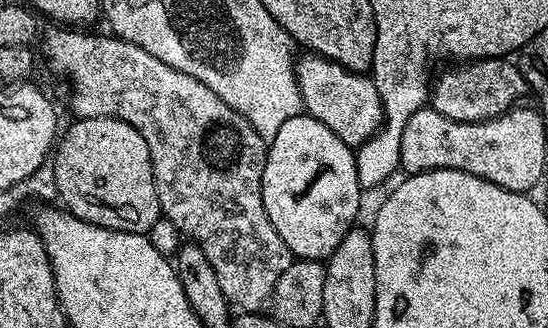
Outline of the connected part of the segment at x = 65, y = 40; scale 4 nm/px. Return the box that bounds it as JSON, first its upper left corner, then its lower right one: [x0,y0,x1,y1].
[43,26,293,312]

